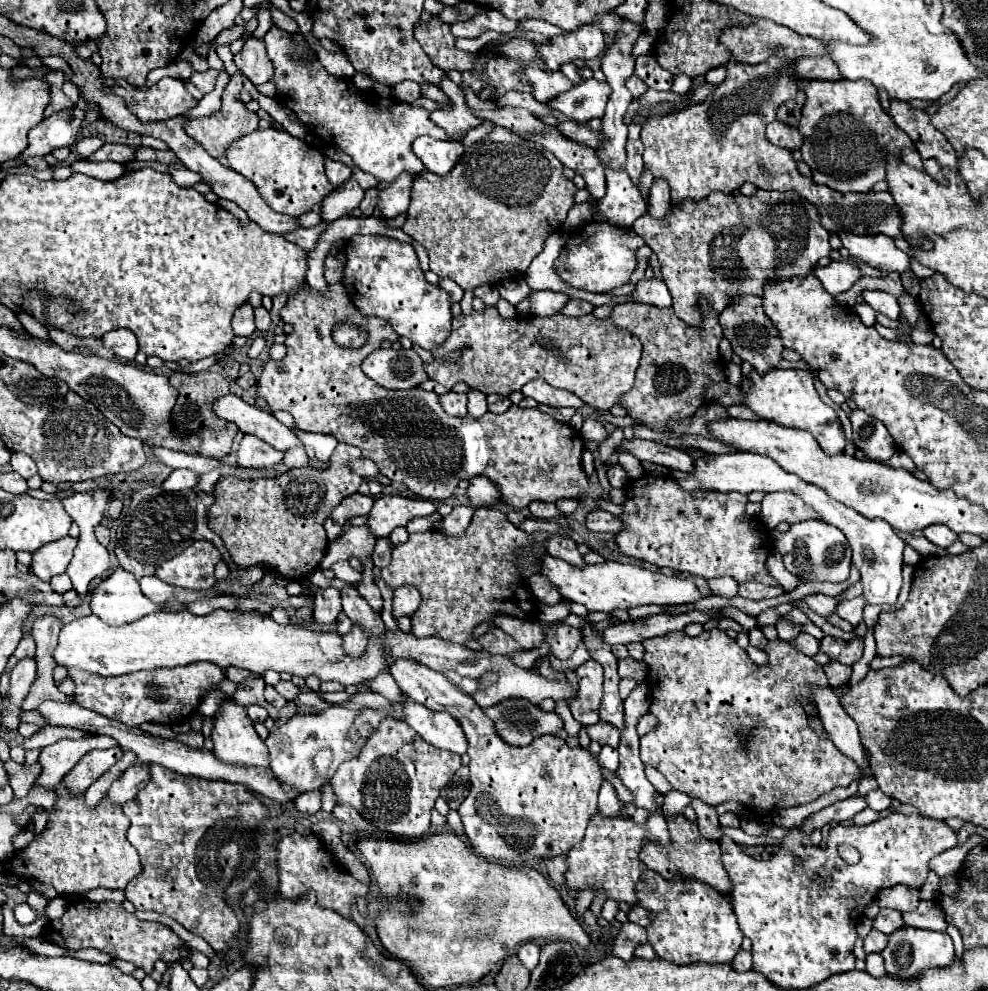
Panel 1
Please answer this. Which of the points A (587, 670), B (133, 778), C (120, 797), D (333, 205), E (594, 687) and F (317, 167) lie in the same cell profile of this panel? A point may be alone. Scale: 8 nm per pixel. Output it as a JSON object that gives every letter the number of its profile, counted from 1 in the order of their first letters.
{"A":1,"B":2,"C":2,"D":3,"E":1,"F":4}

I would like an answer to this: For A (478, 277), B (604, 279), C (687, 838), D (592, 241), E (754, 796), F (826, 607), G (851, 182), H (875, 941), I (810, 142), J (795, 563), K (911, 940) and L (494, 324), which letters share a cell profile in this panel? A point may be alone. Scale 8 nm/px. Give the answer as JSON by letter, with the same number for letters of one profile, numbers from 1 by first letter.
{"A":1,"B":2,"C":3,"D":2,"E":4,"F":5,"G":6,"H":7,"I":6,"J":8,"K":9,"L":10}

